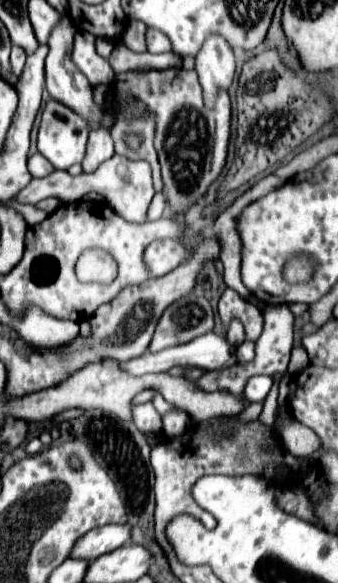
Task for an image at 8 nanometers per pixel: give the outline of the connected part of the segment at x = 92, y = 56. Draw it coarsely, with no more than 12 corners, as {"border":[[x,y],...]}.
{"border":[[76,33],[74,65],[90,85],[110,85],[114,73],[94,49],[94,35]]}

